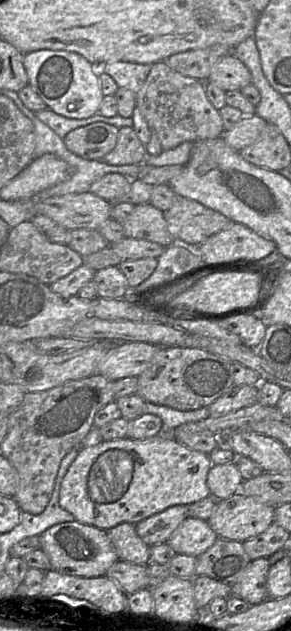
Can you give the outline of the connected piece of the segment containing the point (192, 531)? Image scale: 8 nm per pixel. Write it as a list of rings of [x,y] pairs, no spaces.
[[[188,516],[170,535],[167,543],[176,554],[199,557],[217,540],[207,520]]]

